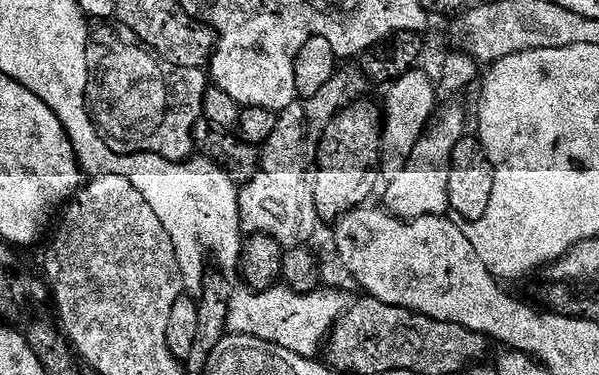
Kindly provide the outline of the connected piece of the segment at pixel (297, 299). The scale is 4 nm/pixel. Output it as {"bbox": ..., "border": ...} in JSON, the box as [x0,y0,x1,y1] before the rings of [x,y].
{"bbox":[228,286,347,357],"border":[[[278,286],[266,292],[234,291],[229,300],[228,327],[239,336],[254,336],[283,346],[300,356],[316,357],[322,351],[333,325],[344,315],[347,301],[337,292],[318,290],[299,294],[291,289]]]}

